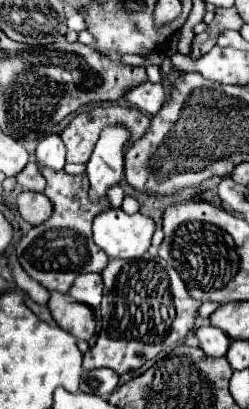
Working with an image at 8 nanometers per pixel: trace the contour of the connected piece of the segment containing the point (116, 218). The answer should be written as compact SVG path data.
M108 209L106 213L100 213L94 219L94 243L100 249L104 249L110 259L114 259L114 257L120 257L120 259L142 257L150 247L152 235L154 235L154 221L152 221L152 217L142 215L142 213L128 215L122 209Z

